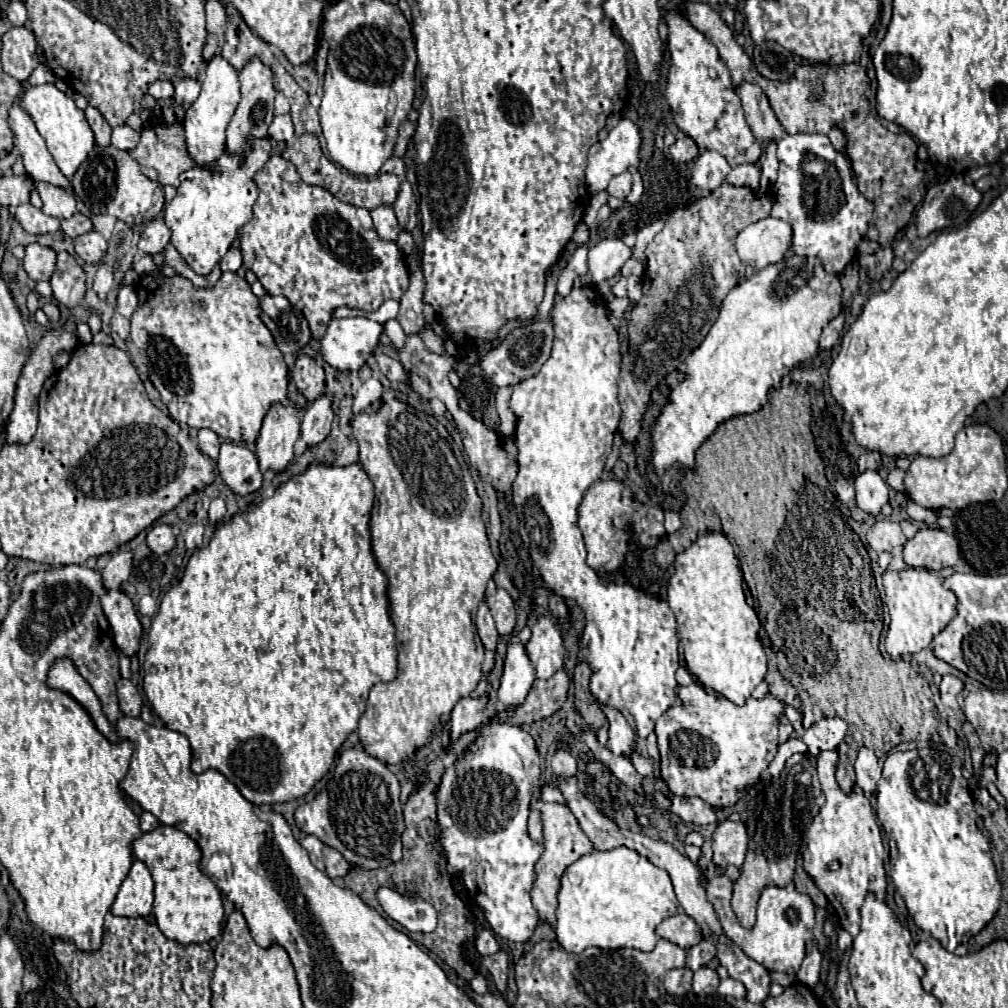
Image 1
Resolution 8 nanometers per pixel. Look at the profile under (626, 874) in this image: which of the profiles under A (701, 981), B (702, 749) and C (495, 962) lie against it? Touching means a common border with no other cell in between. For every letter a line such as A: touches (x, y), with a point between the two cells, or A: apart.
A: apart
B: apart
C: apart

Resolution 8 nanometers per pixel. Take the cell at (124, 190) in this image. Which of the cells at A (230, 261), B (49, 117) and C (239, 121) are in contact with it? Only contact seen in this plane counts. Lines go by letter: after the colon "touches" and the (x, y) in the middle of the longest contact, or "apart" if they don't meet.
A: apart
B: touches (82, 162)
C: apart

